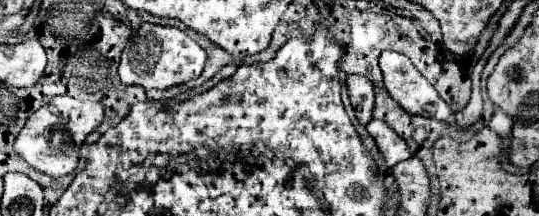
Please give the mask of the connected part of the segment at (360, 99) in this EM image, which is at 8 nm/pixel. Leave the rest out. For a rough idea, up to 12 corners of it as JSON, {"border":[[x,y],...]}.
{"border":[[364,76],[346,78],[356,118],[372,120],[374,86]]}

